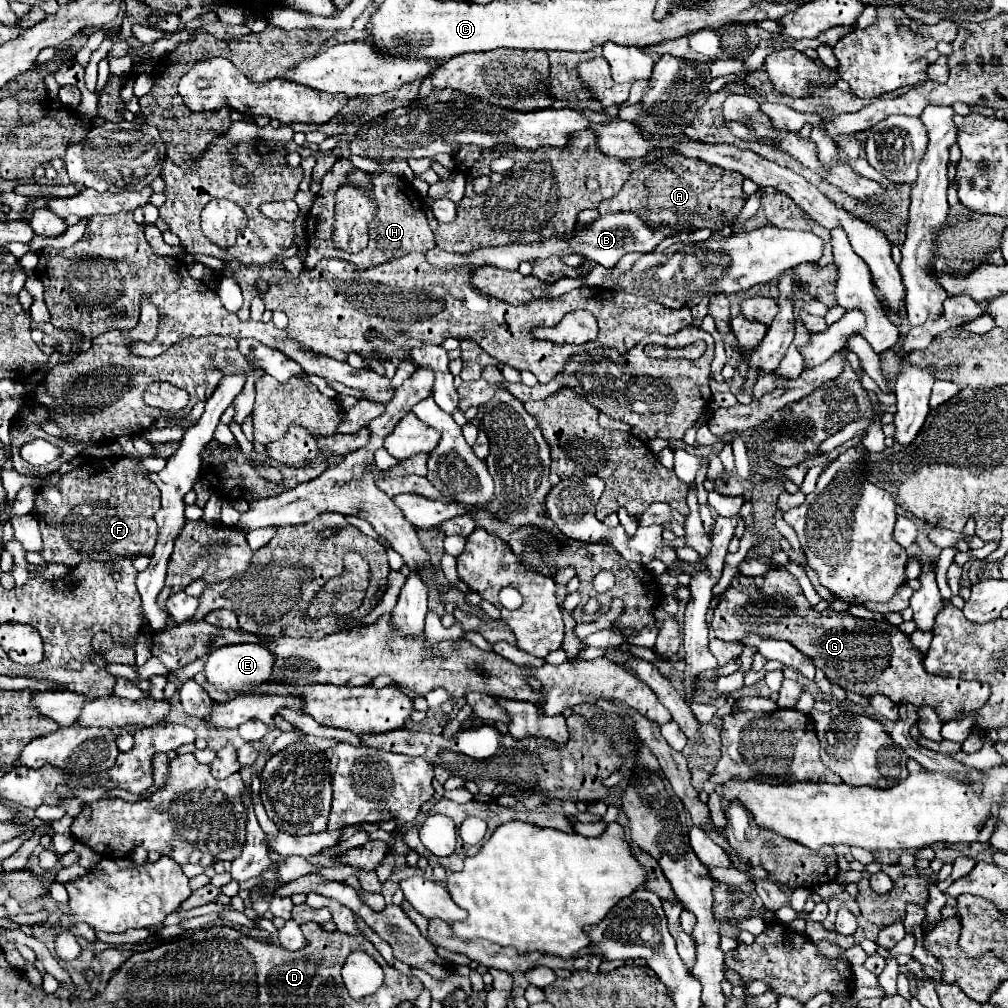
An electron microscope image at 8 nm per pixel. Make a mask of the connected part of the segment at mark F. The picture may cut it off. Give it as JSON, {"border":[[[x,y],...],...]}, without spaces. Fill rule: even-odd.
{"border":[[[111,456],[111,458],[103,458],[103,460],[91,462],[91,472],[87,472],[87,470],[89,470],[89,468],[87,468],[87,460],[91,460],[91,458],[85,458],[83,464],[79,464],[77,470],[73,470],[73,472],[69,472],[69,474],[63,474],[63,482],[61,482],[59,486],[45,486],[45,488],[41,488],[41,490],[37,492],[37,496],[35,496],[35,506],[33,506],[33,512],[31,512],[31,514],[39,520],[39,528],[41,528],[43,548],[39,550],[39,554],[41,554],[43,560],[47,560],[47,562],[63,562],[63,564],[67,564],[67,566],[75,566],[75,564],[79,564],[79,562],[83,562],[83,560],[103,560],[103,562],[107,562],[107,560],[113,560],[113,558],[117,558],[117,556],[133,556],[133,554],[135,554],[135,556],[137,556],[137,554],[151,556],[151,554],[153,554],[153,546],[155,546],[155,542],[157,542],[157,524],[155,524],[153,516],[155,516],[155,512],[159,510],[159,490],[157,490],[157,486],[149,480],[147,468],[143,466],[141,460],[135,460],[135,458],[129,458],[129,456]],[[109,460],[117,461],[109,468]]]}

